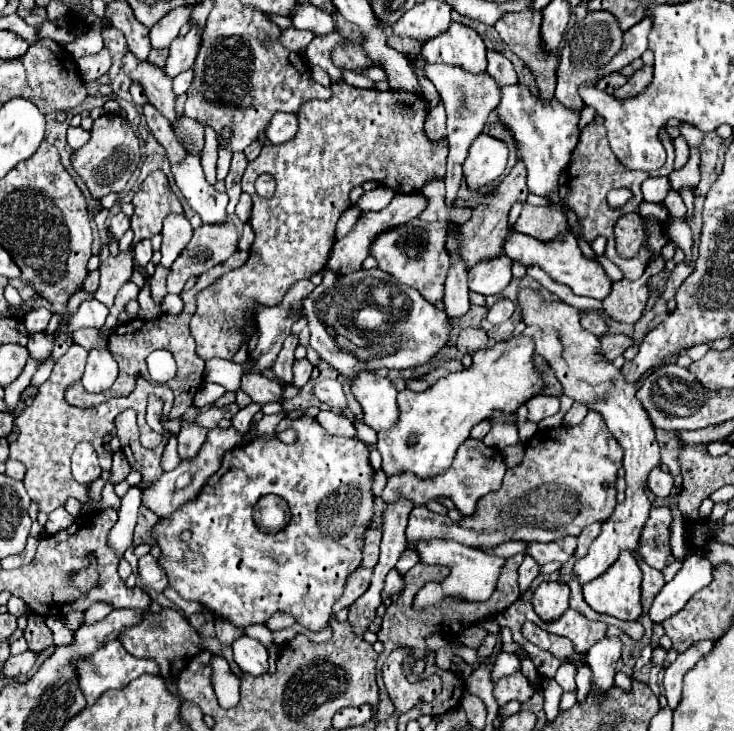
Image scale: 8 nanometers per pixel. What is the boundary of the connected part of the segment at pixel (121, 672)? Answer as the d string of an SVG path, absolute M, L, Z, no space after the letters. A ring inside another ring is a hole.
M111 640L111 642L103 644L101 648L97 648L93 654L77 658L75 660L75 672L79 678L79 688L87 700L87 706L93 706L97 702L97 698L101 694L105 694L107 690L121 690L131 680L139 678L141 674L151 674L151 672L157 674L159 668L151 660L135 660L133 656L129 656L129 652L123 648L123 644L119 640ZM141 662L149 662L149 664L141 664Z

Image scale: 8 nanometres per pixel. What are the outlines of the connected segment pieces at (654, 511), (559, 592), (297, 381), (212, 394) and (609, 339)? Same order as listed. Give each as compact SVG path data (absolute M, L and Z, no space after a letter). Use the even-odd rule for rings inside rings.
M651 506L649 520L643 526L641 540L639 540L639 556L657 570L663 570L669 562L667 556L669 552L669 524L673 516L667 506Z
M541 582L533 594L533 610L543 622L553 622L569 608L569 588L559 582Z
M303 358L303 360L295 360L293 362L293 386L295 388L301 388L303 384L307 384L307 380L309 380L309 376L311 376L311 370L313 370L313 366L311 366L311 362L307 360L307 358Z
M205 382L195 395L193 404L198 408L202 408L215 402L215 400L219 399L225 392L225 388L220 385Z
M609 334L601 338L601 348L605 352L605 356L609 360L615 360L617 356L621 356L629 346L633 346L633 338L625 336L625 334Z

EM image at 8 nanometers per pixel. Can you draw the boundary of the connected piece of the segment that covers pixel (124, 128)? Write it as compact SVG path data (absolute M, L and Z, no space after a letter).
M105 114L97 118L91 128L91 140L83 148L71 152L73 170L83 178L85 186L89 188L95 200L101 200L111 192L121 192L127 180L131 178L133 168L139 164L139 158L141 158L139 138L135 136L131 124L117 114Z

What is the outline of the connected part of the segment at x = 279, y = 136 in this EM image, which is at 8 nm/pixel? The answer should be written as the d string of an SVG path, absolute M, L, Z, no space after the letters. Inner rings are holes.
M277 112L267 128L265 128L265 136L271 144L283 144L287 140L291 140L297 132L297 116L295 114L283 114L283 112Z

